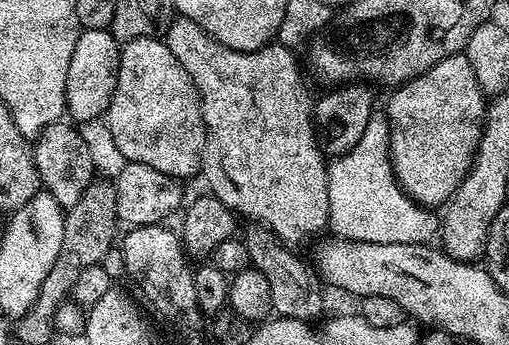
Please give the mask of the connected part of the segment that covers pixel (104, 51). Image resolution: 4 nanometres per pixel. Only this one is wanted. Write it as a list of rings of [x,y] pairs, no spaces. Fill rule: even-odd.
[[[82,30],[78,34],[65,81],[65,109],[70,116],[73,114],[78,121],[100,120],[108,112],[119,77],[121,49],[122,44],[109,30]]]

